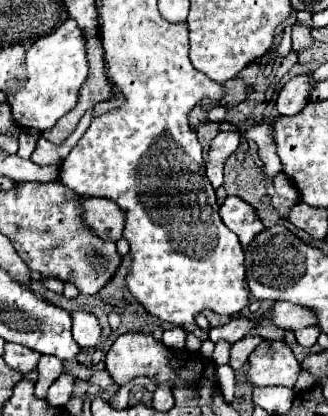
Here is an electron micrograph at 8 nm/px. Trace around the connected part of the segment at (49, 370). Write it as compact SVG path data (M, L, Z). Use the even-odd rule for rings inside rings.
M41 356L37 370L39 370L39 378L35 382L35 394L37 394L37 398L45 398L47 396L47 388L51 386L51 382L57 376L61 376L63 362L57 360L55 356Z

